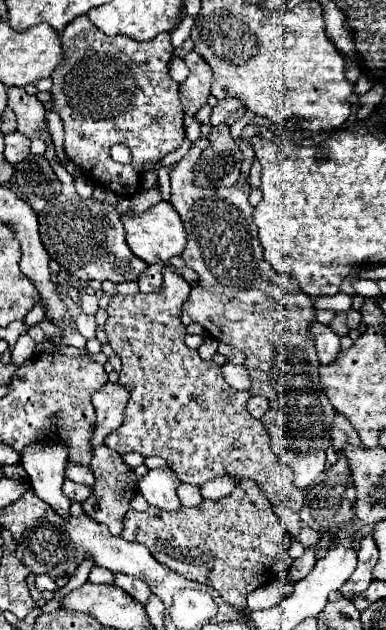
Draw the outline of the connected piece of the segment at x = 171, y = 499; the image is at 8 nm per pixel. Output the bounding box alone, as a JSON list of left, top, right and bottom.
[139,466,181,510]

